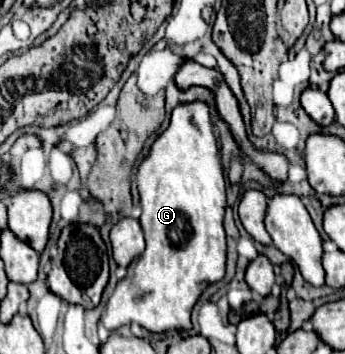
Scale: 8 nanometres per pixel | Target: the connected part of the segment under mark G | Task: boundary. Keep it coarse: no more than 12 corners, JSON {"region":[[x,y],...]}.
{"region":[[205,103],[137,171],[145,251],[103,325],[189,331],[225,277],[225,179]]}

